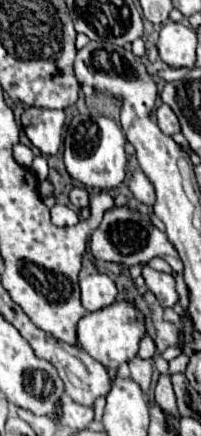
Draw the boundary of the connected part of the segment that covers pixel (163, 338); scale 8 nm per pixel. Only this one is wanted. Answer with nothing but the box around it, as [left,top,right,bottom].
[144,290,178,348]

